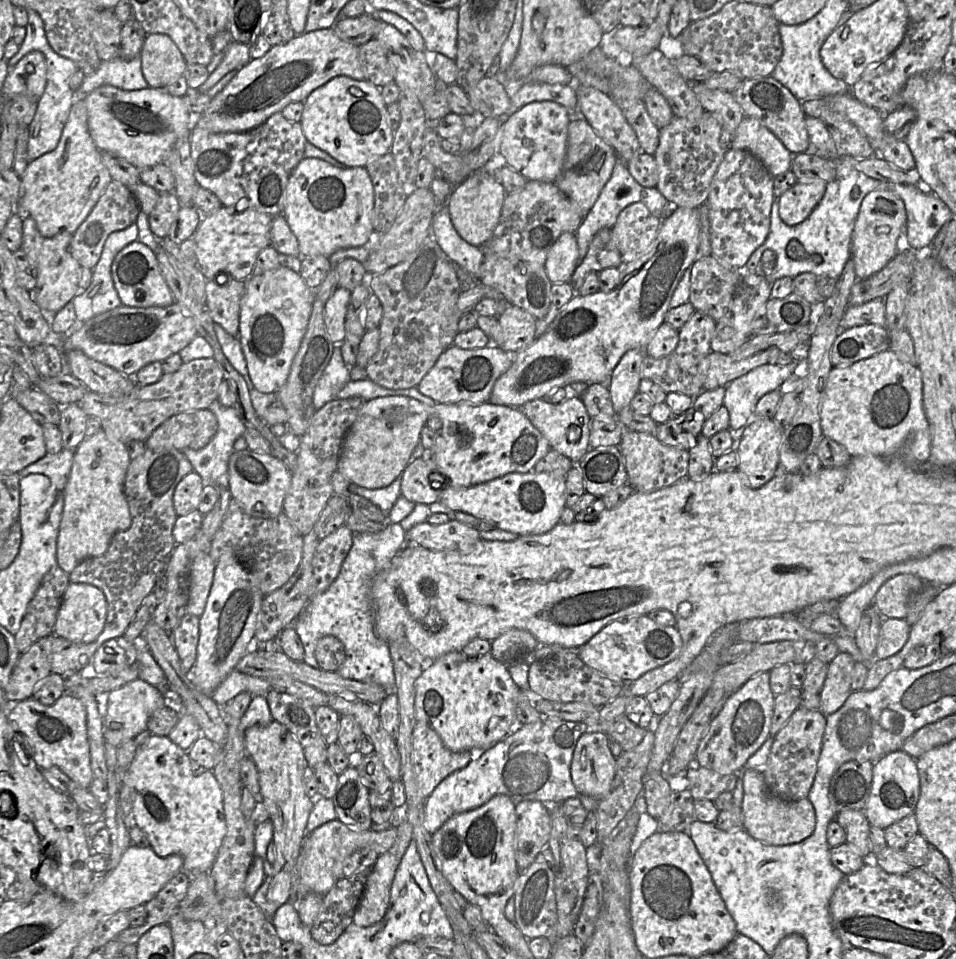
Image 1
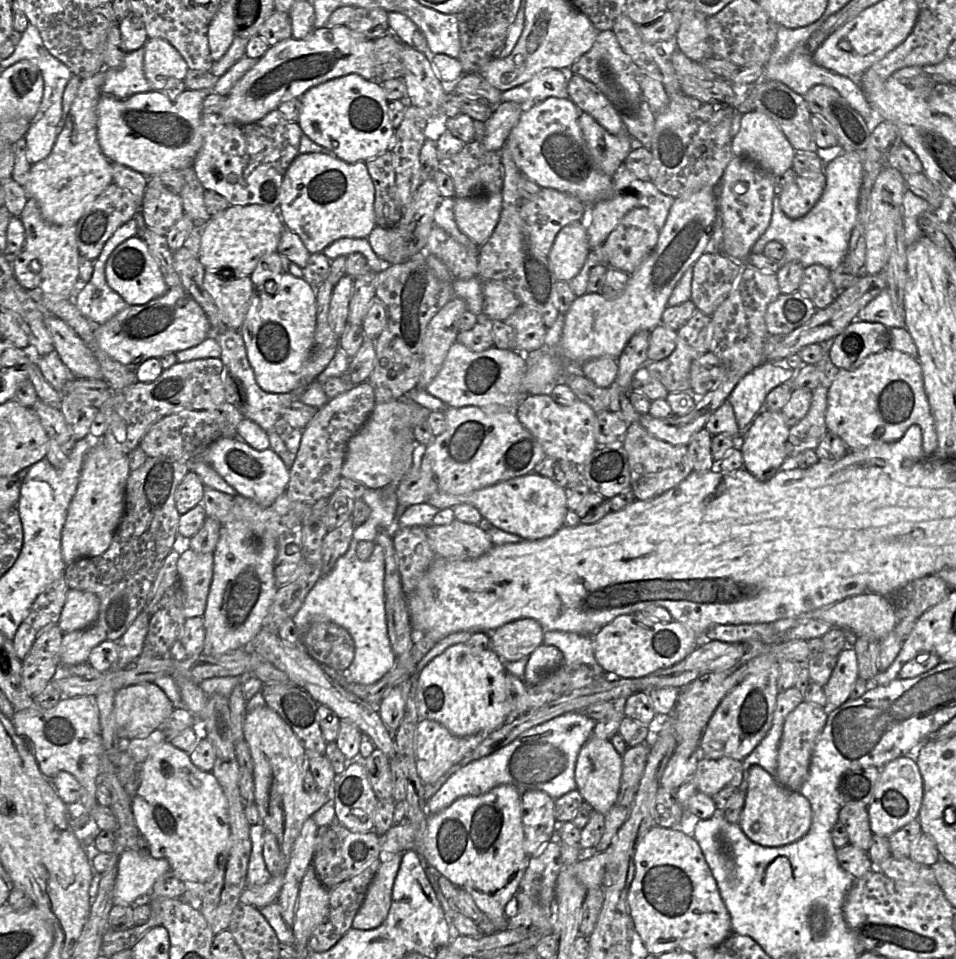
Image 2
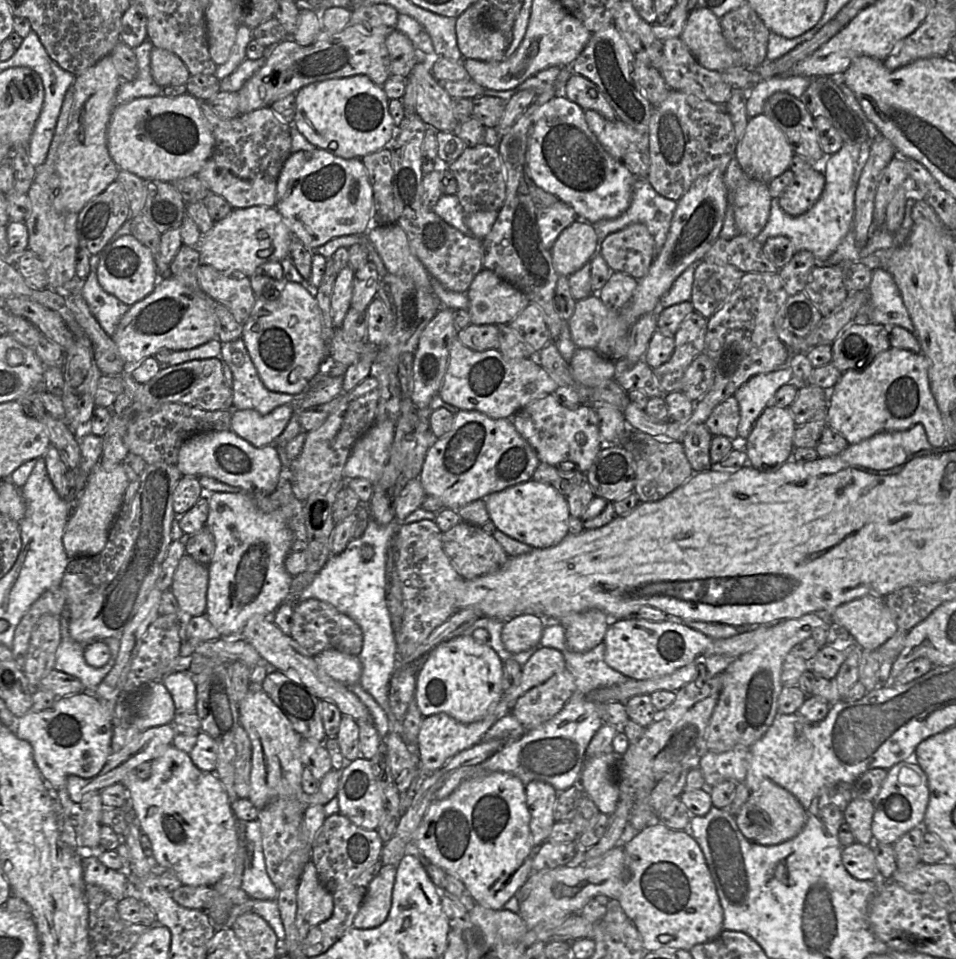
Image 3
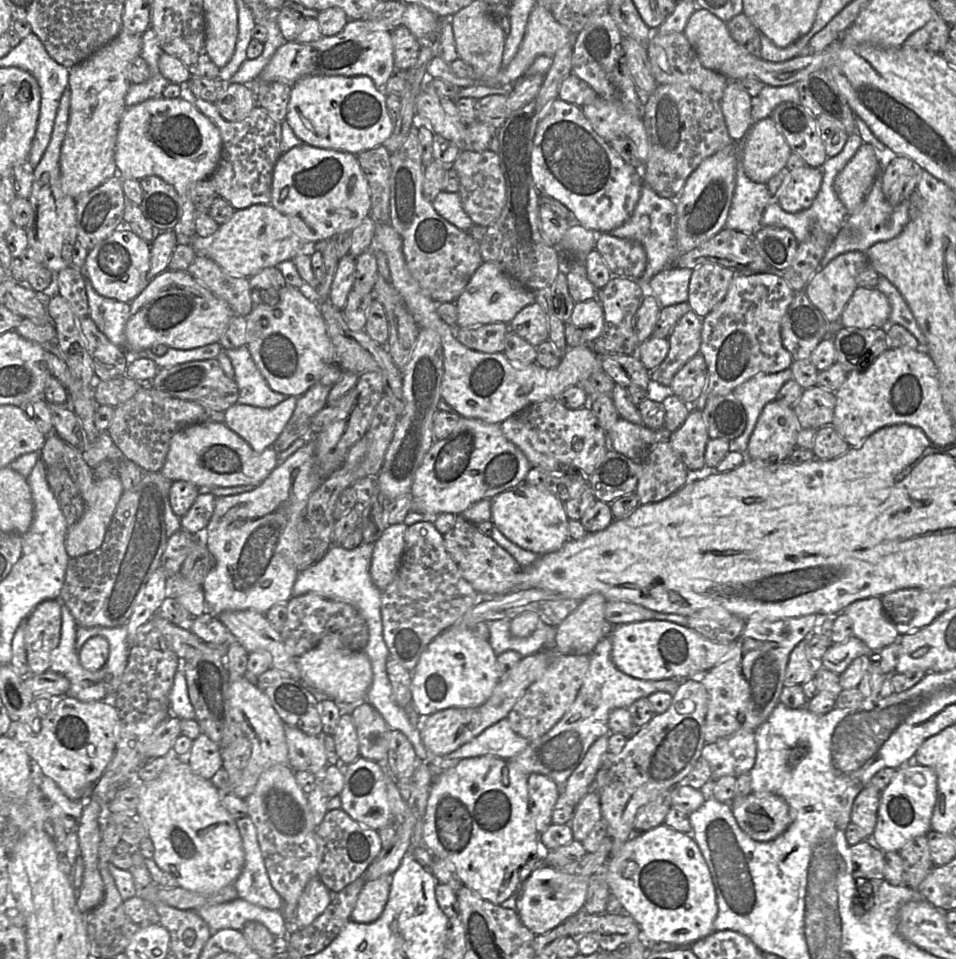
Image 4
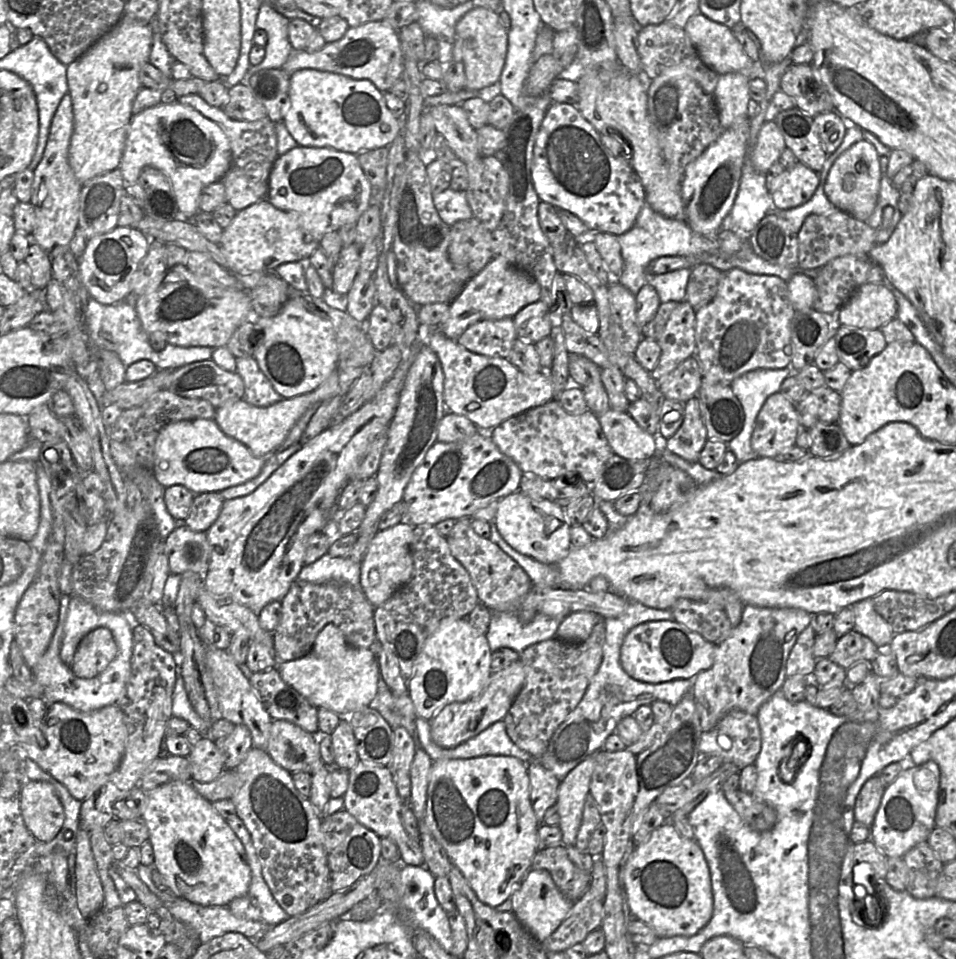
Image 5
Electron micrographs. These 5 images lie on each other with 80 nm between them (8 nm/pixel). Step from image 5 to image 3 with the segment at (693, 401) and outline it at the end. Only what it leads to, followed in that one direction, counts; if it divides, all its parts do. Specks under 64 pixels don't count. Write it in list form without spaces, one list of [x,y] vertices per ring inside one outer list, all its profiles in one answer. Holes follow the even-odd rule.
[[[698,424],[691,426],[682,439],[685,455],[694,473],[711,469],[710,445],[712,438],[713,436],[705,424]]]

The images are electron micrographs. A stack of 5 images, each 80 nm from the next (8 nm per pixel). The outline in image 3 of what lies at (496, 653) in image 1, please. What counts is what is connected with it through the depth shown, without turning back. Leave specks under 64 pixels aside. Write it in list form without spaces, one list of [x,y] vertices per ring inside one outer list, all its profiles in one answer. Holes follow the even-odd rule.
[[[524,614],[504,621],[501,640],[506,650],[519,653],[539,647],[543,633],[540,618],[533,614]]]

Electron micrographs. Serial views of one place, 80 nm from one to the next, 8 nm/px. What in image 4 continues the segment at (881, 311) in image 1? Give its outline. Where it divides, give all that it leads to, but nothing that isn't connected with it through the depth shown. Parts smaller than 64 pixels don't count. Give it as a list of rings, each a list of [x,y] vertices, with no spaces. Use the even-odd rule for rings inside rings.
[[[881,275],[876,289],[888,298],[891,305],[888,324],[899,324],[905,327],[917,339],[920,347],[924,348],[926,338],[899,290],[886,277]]]

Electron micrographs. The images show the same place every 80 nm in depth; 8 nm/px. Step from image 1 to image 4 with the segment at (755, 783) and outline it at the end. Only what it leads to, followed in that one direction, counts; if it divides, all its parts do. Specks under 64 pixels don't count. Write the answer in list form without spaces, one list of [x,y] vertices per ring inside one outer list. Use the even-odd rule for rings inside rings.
[[[751,793],[731,801],[734,816],[752,839],[771,841],[781,835],[793,821],[787,801],[774,793]]]

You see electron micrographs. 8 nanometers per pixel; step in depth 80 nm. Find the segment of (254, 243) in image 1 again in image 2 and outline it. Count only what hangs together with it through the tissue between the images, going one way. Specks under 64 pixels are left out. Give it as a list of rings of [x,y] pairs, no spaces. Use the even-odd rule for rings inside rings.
[[[257,204],[229,206],[221,215],[211,217],[201,229],[198,259],[205,270],[229,269],[235,276],[250,276],[263,256],[277,252],[285,229],[276,210]]]

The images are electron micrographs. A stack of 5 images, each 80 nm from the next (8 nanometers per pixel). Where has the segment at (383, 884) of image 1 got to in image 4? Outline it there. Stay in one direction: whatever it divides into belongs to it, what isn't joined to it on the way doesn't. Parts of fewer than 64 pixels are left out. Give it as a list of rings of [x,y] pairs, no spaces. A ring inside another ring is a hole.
[[[381,876],[366,882],[351,913],[351,920],[358,923],[371,923],[377,920],[388,901],[390,886],[391,876]]]

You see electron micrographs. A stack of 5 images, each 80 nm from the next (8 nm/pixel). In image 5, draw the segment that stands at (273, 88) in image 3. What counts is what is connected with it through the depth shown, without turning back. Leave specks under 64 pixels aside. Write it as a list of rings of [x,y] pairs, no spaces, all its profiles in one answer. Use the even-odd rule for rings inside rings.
[[[385,20],[374,21],[374,22],[368,22],[368,23],[362,24],[357,27],[349,27],[346,33],[344,34],[344,36],[340,40],[331,42],[331,43],[326,43],[321,50],[316,52],[309,53],[306,50],[295,51],[292,47],[292,52],[289,55],[287,61],[284,63],[282,70],[284,70],[287,74],[291,75],[295,71],[301,70],[301,69],[315,69],[319,71],[332,72],[332,73],[345,75],[353,79],[368,79],[376,86],[378,90],[380,90],[381,92],[387,92],[390,90],[390,88],[395,84],[397,80],[402,79],[403,57],[402,57],[401,43],[399,40],[398,31],[392,28],[390,24],[388,24]]]

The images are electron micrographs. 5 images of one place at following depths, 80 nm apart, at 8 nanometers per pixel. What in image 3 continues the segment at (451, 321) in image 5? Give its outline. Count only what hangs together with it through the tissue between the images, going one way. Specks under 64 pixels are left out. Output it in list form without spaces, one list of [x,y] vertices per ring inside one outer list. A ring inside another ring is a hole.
[[[483,268],[467,292],[471,324],[509,324],[529,304],[527,296],[515,286]]]

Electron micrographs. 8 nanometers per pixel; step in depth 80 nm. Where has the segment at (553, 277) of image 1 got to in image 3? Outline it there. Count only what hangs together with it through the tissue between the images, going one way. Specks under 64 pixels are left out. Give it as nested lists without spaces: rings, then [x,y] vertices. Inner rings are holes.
[[[581,219],[565,228],[551,249],[555,270],[565,277],[580,270],[597,253],[598,238],[593,224]]]

